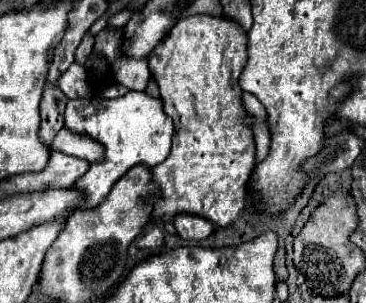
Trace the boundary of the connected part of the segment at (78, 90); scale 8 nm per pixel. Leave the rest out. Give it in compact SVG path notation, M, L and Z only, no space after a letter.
M71 63L65 73L59 77L59 87L65 93L67 99L75 97L89 97L89 85L87 85L87 71L79 63Z

